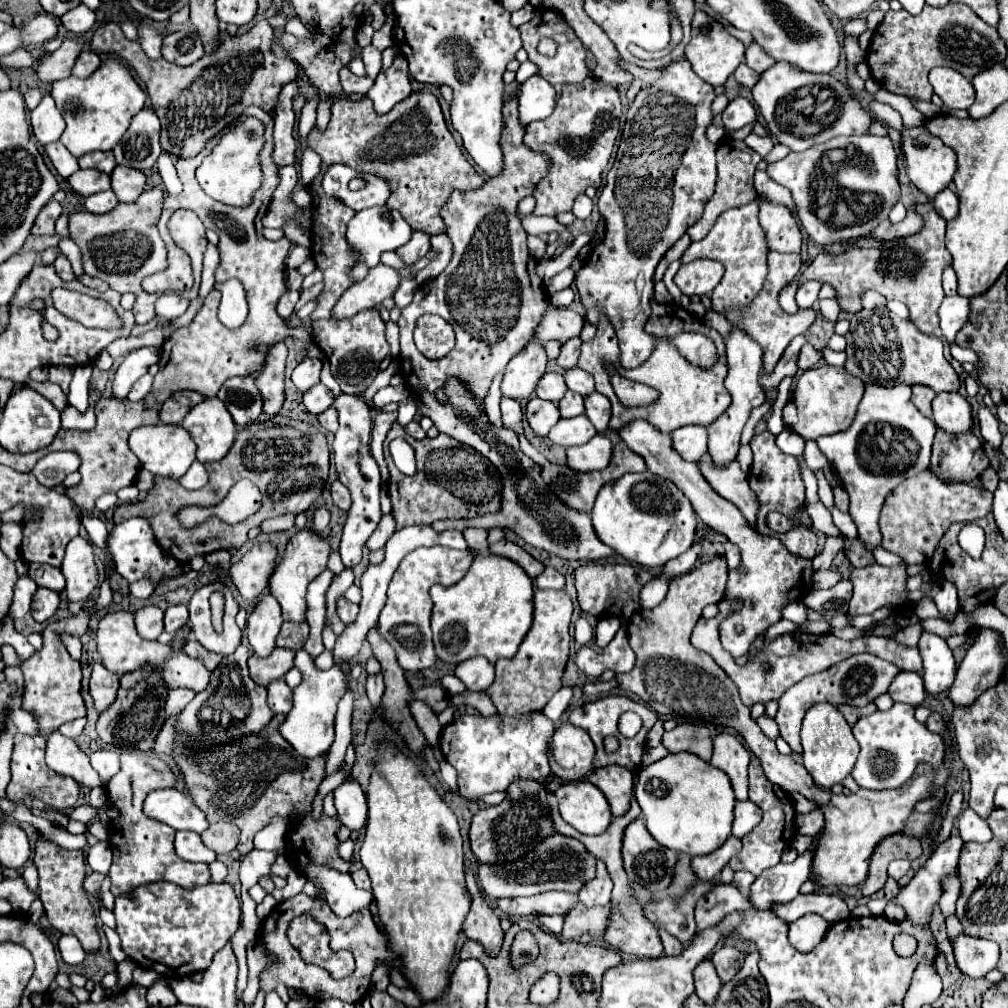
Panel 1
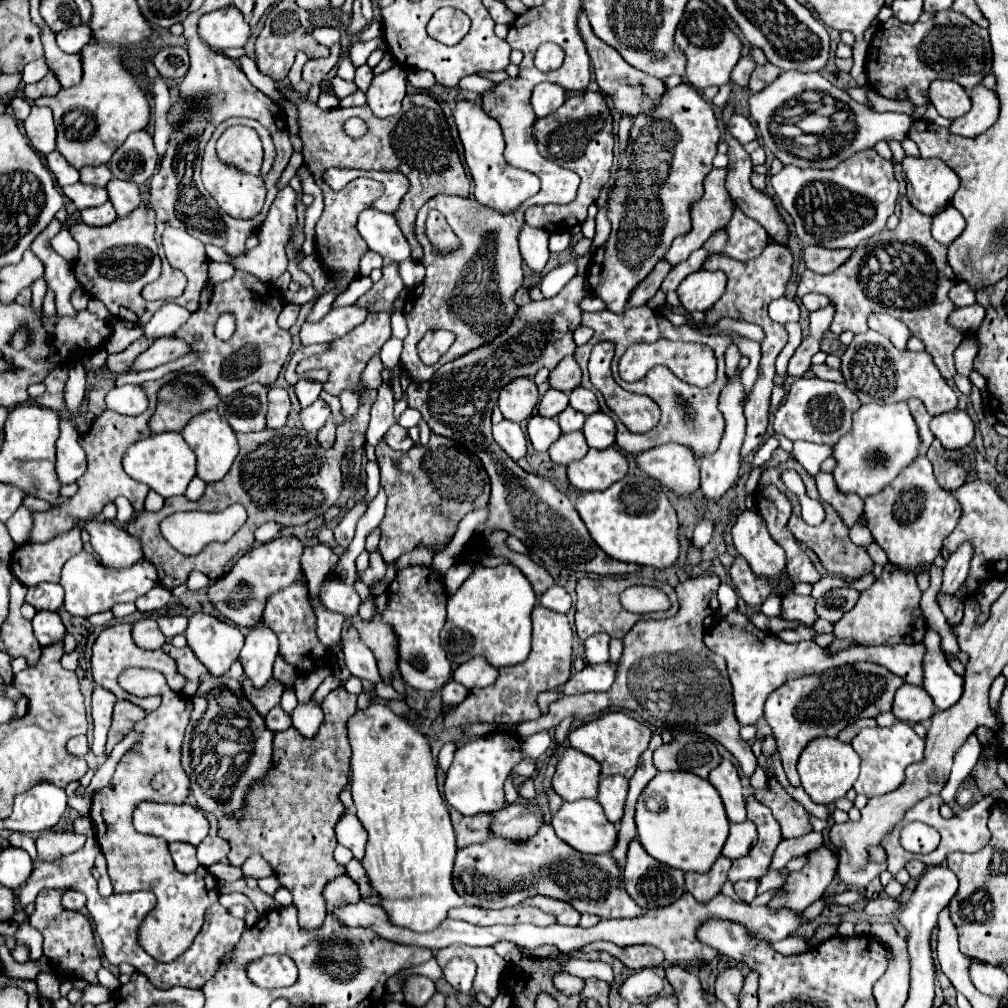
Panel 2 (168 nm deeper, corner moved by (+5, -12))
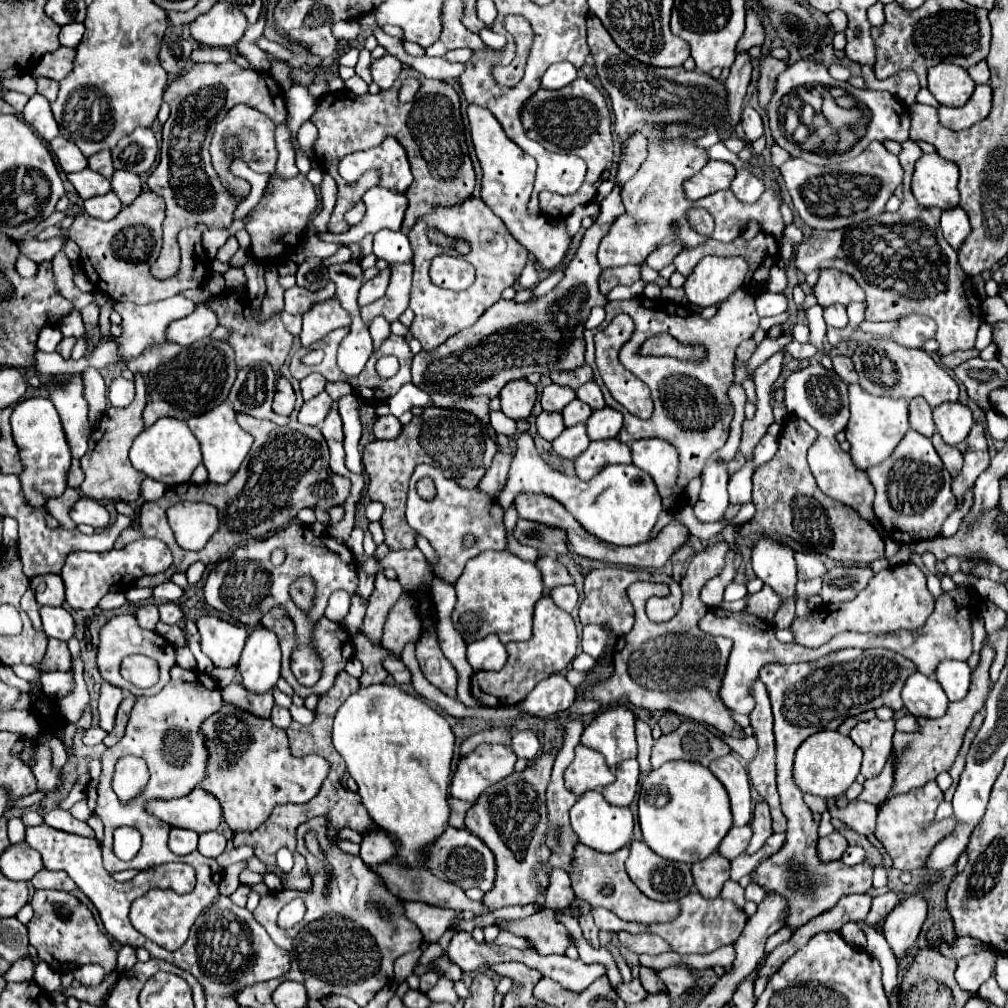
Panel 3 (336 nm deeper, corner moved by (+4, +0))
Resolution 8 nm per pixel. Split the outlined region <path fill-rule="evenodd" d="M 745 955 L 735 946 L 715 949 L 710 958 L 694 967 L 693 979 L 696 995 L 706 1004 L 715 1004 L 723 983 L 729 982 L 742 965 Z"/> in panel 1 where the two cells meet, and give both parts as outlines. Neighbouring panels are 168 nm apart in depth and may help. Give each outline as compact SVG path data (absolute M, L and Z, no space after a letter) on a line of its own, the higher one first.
M724 945L722 948L715 949L710 959L716 967L720 981L726 983L740 971L744 965L745 955L735 946Z
M710 958L702 960L694 967L694 987L696 995L706 1004L715 1004L717 994L723 983L720 981L716 967Z

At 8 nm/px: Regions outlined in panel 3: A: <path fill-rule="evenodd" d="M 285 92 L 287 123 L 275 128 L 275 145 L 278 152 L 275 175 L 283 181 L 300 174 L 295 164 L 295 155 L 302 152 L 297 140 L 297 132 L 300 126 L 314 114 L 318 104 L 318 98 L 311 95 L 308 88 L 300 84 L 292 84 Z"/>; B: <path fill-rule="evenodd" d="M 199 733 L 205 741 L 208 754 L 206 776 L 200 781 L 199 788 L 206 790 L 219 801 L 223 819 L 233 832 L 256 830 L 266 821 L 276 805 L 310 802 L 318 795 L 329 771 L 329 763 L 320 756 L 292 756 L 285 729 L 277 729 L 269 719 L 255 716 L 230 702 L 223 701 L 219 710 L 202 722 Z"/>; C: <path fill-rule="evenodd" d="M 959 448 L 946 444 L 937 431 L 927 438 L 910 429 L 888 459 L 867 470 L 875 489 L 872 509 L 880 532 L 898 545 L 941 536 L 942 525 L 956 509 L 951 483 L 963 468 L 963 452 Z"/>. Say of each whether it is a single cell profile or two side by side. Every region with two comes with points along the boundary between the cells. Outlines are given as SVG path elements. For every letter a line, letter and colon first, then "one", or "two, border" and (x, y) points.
A: two, border (287, 123), (290, 130), (291, 145), (296, 153)
B: one
C: two, border (931, 438), (930, 440), (935, 452), (951, 477)

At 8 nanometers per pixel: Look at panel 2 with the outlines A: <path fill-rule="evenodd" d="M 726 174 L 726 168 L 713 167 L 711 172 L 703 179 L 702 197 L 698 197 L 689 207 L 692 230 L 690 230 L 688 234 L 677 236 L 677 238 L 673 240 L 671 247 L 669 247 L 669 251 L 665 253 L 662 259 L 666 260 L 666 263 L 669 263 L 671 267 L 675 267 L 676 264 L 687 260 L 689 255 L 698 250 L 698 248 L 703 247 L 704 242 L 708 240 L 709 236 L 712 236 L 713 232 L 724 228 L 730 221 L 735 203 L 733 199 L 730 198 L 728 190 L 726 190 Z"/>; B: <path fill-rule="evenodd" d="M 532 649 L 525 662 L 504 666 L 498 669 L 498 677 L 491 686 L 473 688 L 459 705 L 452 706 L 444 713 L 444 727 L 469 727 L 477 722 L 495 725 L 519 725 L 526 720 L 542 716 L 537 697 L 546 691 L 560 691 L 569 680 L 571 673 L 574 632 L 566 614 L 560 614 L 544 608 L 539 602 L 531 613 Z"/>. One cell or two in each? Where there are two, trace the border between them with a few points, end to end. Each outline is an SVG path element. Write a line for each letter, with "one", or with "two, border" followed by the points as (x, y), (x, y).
A: one
B: one

